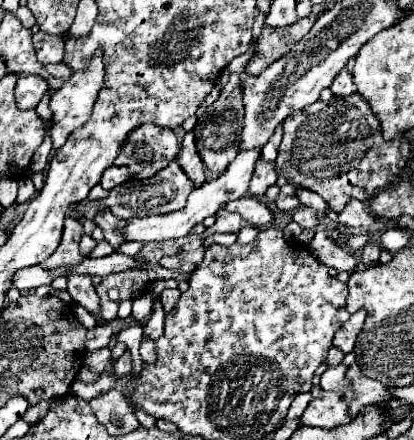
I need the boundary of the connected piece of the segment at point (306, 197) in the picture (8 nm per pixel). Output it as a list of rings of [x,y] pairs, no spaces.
[[[296,189],[296,195],[298,195],[298,199],[300,199],[300,203],[304,207],[312,207],[318,215],[326,215],[326,207],[328,205],[320,195],[316,195],[316,193],[308,191],[308,189]]]

